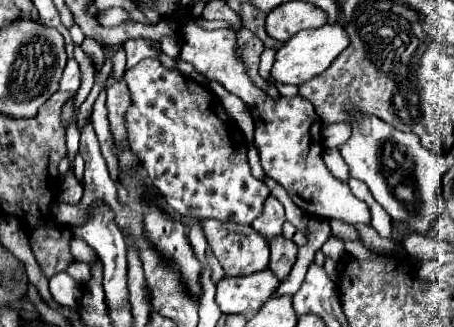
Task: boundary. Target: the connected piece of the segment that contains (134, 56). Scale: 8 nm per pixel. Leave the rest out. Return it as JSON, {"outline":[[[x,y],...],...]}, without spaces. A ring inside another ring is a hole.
{"outline":[[[129,39],[129,41],[125,41],[123,47],[125,47],[125,55],[127,55],[125,69],[131,69],[133,65],[137,65],[139,61],[143,61],[147,57],[157,57],[157,51],[153,51],[149,41],[145,41],[145,39]]]}

